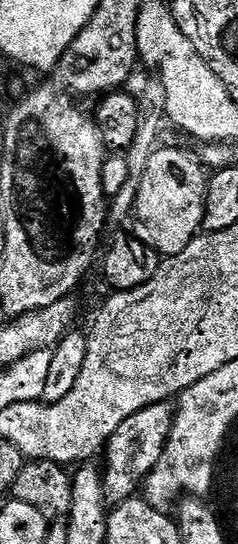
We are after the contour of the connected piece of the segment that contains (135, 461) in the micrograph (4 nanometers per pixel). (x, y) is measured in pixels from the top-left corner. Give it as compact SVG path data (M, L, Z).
M167 403L151 404L137 416L133 416L128 423L122 425L120 430L110 437L106 444L108 472L106 468L102 476L109 497L128 498L135 493L132 491L138 488L142 477L151 471L156 459L163 455L164 444L168 441L168 435L172 429L173 415L173 409Z

